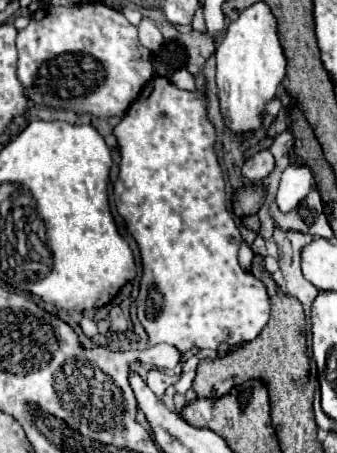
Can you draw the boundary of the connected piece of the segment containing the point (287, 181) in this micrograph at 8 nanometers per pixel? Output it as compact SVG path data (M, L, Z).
M291 162L283 170L281 186L279 186L279 192L275 198L281 212L293 210L309 194L313 182L315 182L315 178L313 178L313 172L307 164L293 164Z

